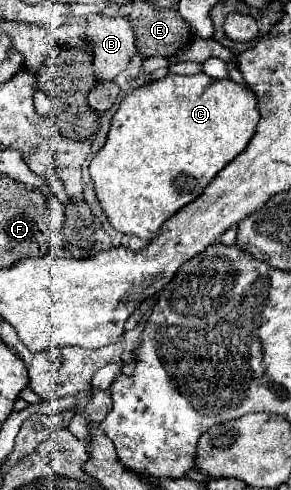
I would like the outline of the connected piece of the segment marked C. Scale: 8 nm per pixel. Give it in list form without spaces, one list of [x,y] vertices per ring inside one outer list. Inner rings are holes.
[[[203,72],[195,76],[167,74],[163,80],[131,90],[111,118],[103,148],[99,148],[89,164],[95,194],[109,224],[121,234],[135,234],[151,240],[169,216],[193,202],[217,172],[245,150],[255,134],[257,122],[257,96],[251,90],[231,80],[213,80]]]

